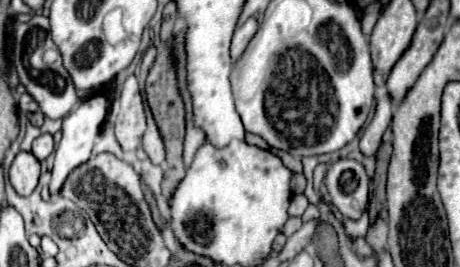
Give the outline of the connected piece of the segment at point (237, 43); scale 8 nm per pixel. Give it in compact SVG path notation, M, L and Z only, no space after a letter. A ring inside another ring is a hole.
M250 17L242 27L236 29L234 39L232 39L232 49L230 49L230 53L232 53L232 61L238 61L238 57L244 53L246 45L248 45L250 39L254 37L256 29L258 29L258 23L256 23L254 17Z

